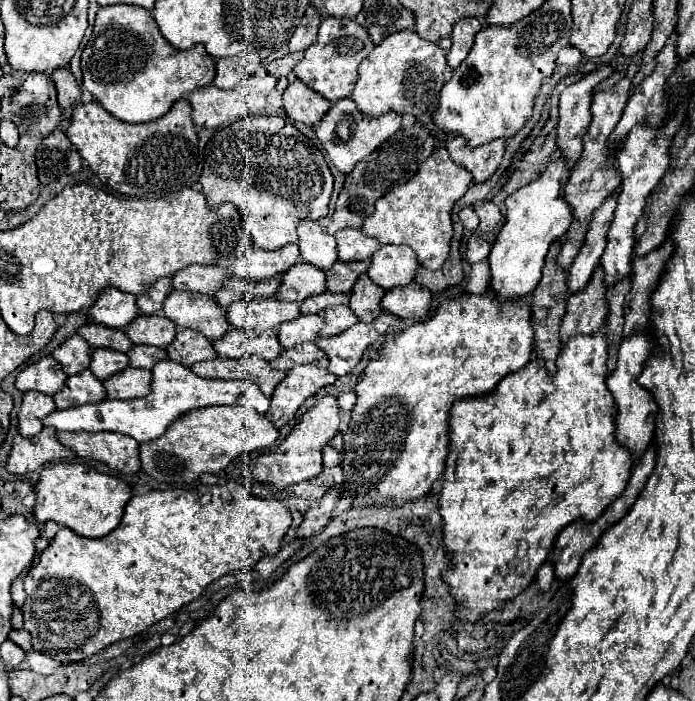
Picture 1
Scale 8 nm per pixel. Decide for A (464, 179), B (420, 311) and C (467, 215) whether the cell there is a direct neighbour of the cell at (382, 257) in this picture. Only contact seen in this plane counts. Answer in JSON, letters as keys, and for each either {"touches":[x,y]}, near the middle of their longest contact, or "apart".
{"A":{"touches":[408,249]},"B":{"touches":[400,286]},"C":"apart"}

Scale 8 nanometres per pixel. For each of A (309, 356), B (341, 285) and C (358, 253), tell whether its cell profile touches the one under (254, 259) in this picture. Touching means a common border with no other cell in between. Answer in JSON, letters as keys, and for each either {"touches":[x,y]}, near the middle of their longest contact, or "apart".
{"A":"apart","B":"apart","C":"apart"}

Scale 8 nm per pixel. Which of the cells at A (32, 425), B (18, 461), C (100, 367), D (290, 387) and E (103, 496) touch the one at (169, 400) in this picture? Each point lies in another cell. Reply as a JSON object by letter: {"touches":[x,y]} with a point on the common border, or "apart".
{"A":{"touches":[46,416]},"B":{"touches":[50,426]},"C":"apart","D":{"touches":[269,405]},"E":"apart"}

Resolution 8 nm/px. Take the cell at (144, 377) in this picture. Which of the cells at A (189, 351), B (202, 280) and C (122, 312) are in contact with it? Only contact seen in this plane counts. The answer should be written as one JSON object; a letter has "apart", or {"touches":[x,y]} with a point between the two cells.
{"A":"apart","B":"apart","C":"apart"}

